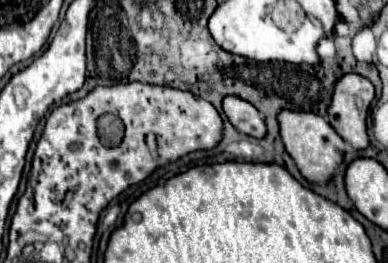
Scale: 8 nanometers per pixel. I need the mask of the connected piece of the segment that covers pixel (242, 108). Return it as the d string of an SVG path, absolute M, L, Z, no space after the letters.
M225 98L223 112L227 114L229 122L239 132L243 132L247 136L253 136L253 138L263 138L267 134L265 120L253 104L249 104L241 98Z

